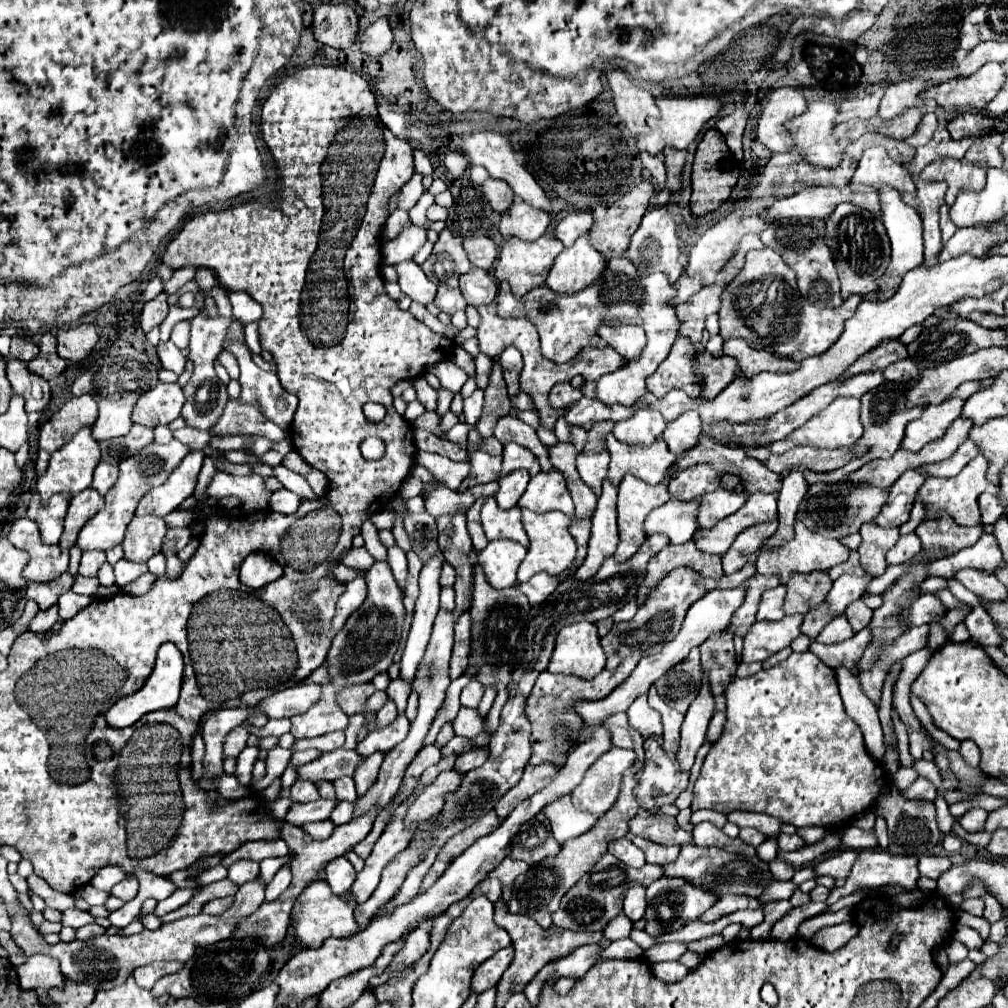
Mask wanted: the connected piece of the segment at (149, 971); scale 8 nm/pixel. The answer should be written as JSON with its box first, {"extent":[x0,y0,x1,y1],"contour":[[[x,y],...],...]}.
{"extent":[134,961,184,989],"contour":[[[156,961],[156,963],[150,963],[150,965],[144,965],[144,967],[138,967],[134,971],[134,979],[138,985],[142,985],[144,989],[152,989],[154,983],[168,975],[168,973],[176,973],[184,967],[182,961]]]}

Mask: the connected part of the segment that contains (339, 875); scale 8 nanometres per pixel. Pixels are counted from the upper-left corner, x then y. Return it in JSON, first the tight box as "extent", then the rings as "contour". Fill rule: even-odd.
{"extent":[326,857,356,895],"contour":[[[346,857],[334,859],[334,863],[326,865],[326,881],[332,887],[334,895],[346,893],[352,887],[354,879],[356,879],[356,871]]]}

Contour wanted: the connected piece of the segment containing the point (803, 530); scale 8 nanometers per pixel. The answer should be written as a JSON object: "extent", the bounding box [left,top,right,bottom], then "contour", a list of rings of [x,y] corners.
{"extent":[756,521,850,585],"contour":[[[796,521],[796,537],[790,543],[786,543],[782,549],[760,549],[758,557],[756,557],[756,567],[758,567],[758,573],[762,573],[762,575],[770,575],[770,573],[778,575],[782,579],[780,583],[786,585],[786,581],[790,579],[792,573],[828,571],[830,567],[844,563],[848,559],[848,555],[850,555],[850,549],[844,547],[838,539],[822,537]]]}

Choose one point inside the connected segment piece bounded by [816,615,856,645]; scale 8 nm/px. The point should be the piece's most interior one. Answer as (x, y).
(838, 630)

